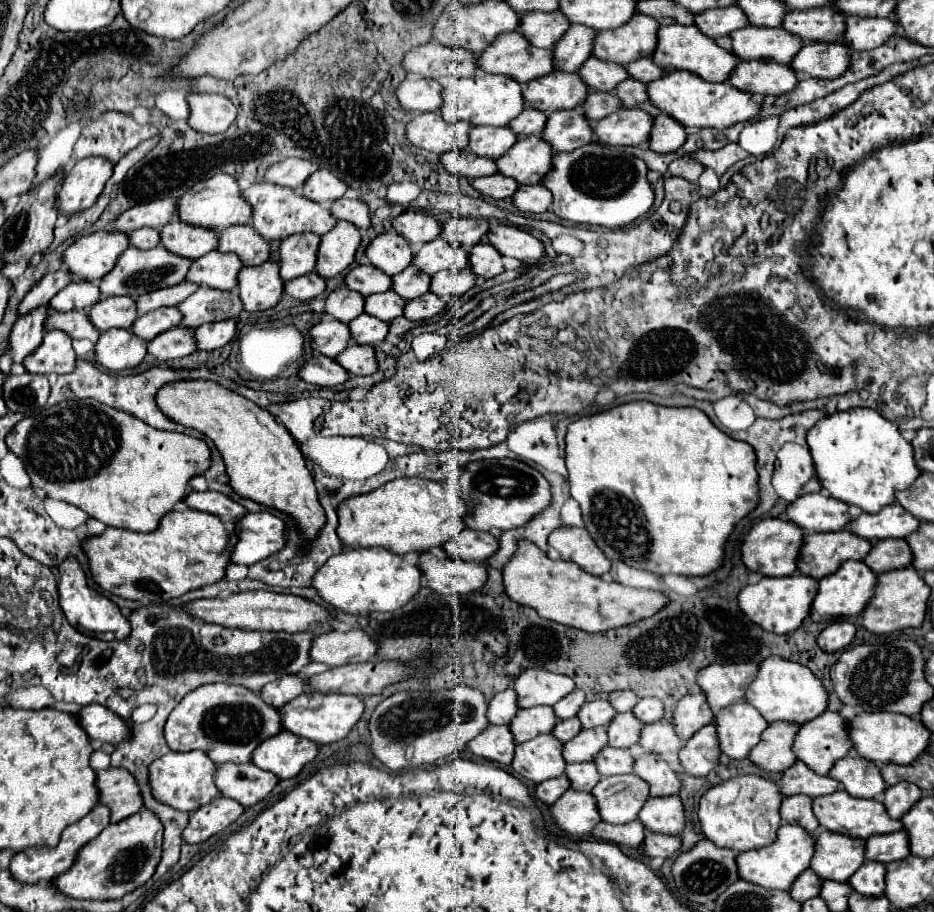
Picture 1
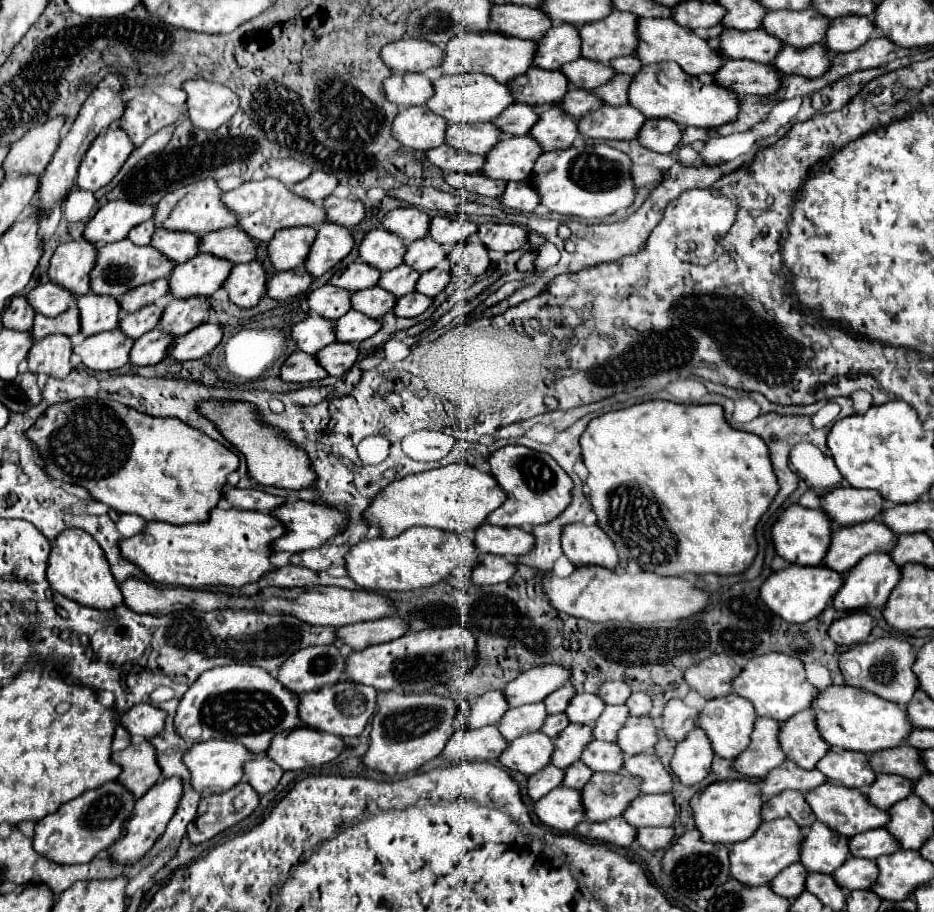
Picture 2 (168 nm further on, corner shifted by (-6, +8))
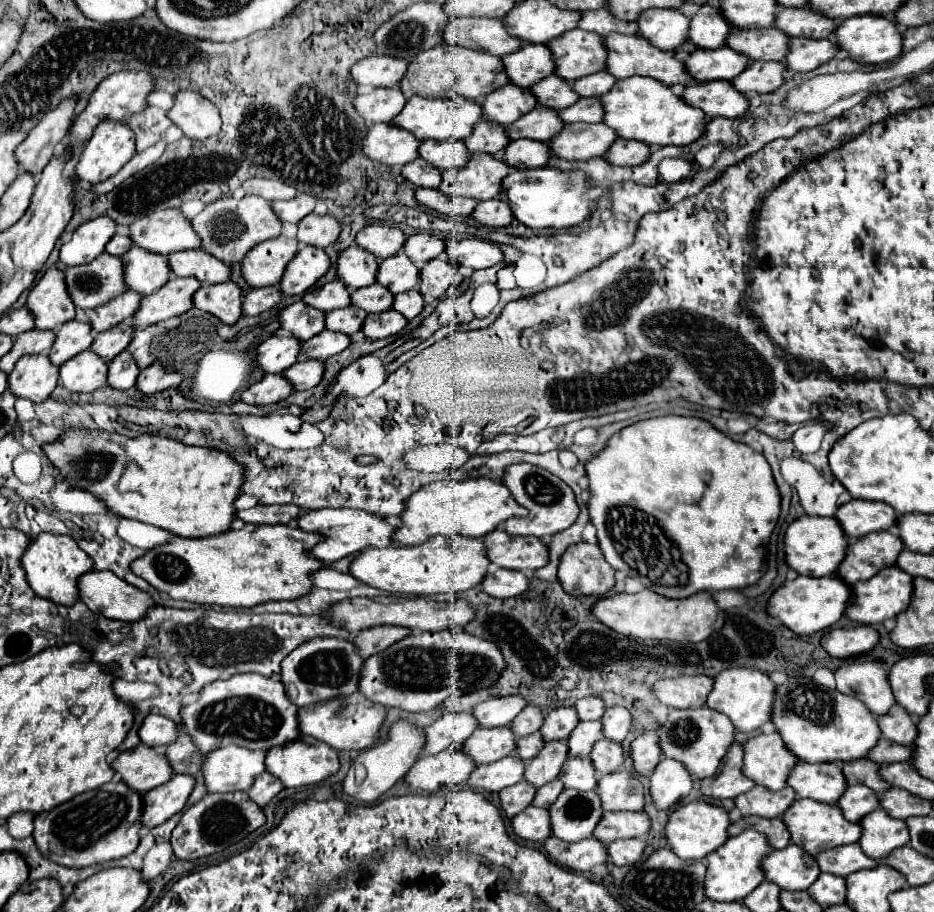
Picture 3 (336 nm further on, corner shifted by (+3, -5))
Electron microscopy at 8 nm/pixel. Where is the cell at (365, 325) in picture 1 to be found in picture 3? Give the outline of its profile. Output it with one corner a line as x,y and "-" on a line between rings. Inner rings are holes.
324,329
320,335
308,339
304,343
304,351
302,351
302,359
320,359
326,361
332,355
342,353
346,347
350,345
350,337
344,333
332,333
328,329

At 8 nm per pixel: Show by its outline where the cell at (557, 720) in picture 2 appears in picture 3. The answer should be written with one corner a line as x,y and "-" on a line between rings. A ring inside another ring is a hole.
538,731
536,735
528,735
528,737
516,741
516,753
518,753
524,761
530,761
536,753
540,753
540,747
544,747
544,739
542,739
540,731

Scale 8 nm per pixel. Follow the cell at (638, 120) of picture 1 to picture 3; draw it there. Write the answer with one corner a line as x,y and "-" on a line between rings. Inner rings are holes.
568,123
550,141
552,151
568,161
604,157
608,147
616,141
616,131
606,123

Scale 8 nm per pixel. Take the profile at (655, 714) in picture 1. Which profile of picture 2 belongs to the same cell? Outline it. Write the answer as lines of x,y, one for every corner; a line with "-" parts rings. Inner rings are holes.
637,692
637,694
631,694
627,698
625,706
629,708
631,716
645,716
651,710
651,698
647,694
643,694
643,692

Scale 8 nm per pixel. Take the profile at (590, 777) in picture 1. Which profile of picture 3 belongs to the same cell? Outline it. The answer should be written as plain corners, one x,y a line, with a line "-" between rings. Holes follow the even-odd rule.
554,779
552,783
546,783
544,787
540,787
540,789
536,791
536,799
534,799
532,805
548,809
552,803
556,803
556,799
558,799
558,795
560,795
562,791
564,791
564,783
560,783
560,779

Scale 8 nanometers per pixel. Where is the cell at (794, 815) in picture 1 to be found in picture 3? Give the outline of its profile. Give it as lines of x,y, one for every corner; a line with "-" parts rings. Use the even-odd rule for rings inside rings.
742,817
740,821
732,823
728,829
730,837
740,835
746,829
756,829
760,833
764,833
772,845
772,849
784,849
790,843
790,835
788,835
788,827
784,827
782,819
764,819
764,817

